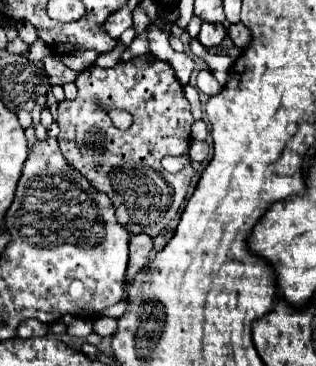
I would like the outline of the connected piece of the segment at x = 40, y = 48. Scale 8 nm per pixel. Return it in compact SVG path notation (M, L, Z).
M38 38L29 49L28 59L32 62L43 61L52 52L47 44L40 38Z

